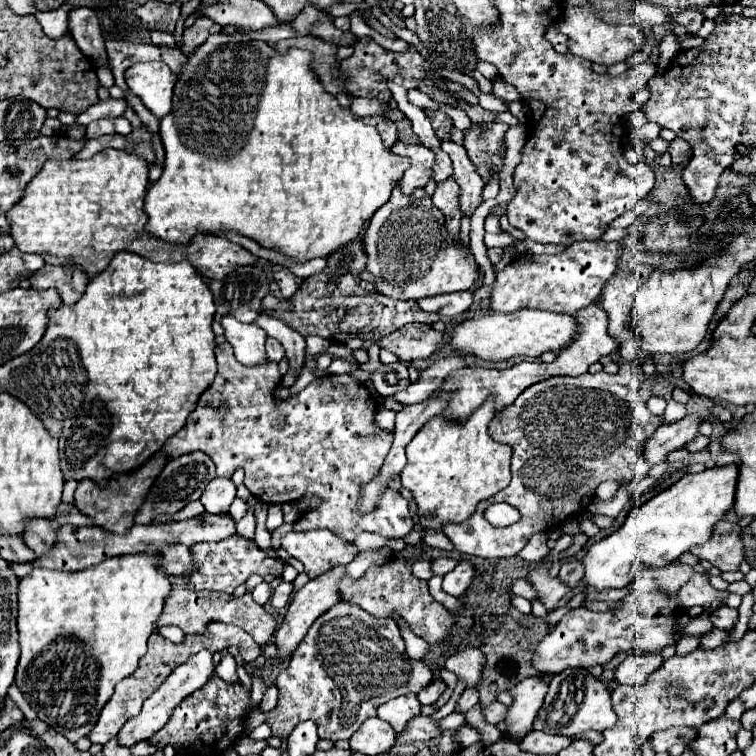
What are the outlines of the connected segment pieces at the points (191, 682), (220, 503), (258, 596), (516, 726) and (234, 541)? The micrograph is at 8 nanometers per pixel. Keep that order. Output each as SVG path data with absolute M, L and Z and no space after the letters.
M199 651L199 653L193 655L187 663L183 663L181 667L177 667L177 669L169 675L169 679L165 679L165 683L143 703L141 713L139 713L137 717L129 719L129 721L121 727L121 731L117 733L117 743L123 745L123 747L133 747L133 745L139 743L139 741L151 739L159 729L163 729L163 727L167 725L167 721L169 721L173 709L175 709L185 697L189 697L193 691L201 689L201 687L207 683L207 679L213 675L213 669L215 669L215 667L213 667L213 659L211 659L211 653L209 653L209 651Z
M215 477L213 481L209 481L209 485L201 497L201 503L207 513L225 515L225 513L229 513L229 505L233 499L235 499L233 481L223 479L223 477Z
M262 582L261 584L257 585L255 589L251 593L253 600L263 606L271 596L271 587L270 584L266 582Z
M529 677L511 689L511 695L515 701L509 707L509 713L505 719L505 723L509 725L507 735L521 739L531 731L535 715L543 705L545 693L547 693L547 681L537 677Z
M241 535L227 537L225 541L219 541L219 543L197 543L191 547L191 555L193 555L193 571L187 575L187 587L191 591L209 589L209 591L219 591L229 595L235 591L237 585L245 583L249 575L257 573L261 577L263 575L281 577L283 567L287 565L287 561L267 555L263 549L255 545L253 539L241 537Z

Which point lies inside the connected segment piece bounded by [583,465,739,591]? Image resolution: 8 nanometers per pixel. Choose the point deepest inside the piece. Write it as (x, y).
(660, 531)

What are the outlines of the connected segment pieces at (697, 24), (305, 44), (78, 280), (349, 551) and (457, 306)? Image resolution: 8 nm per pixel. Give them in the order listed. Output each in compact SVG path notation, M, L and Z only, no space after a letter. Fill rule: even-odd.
M679 9L679 11L673 11L671 13L671 19L679 25L683 25L687 31L695 33L701 29L705 17L703 17L703 11L701 9L693 9L693 11L685 11L685 9Z
M297 35L297 37L291 37L291 39L279 41L275 45L275 51L277 53L287 53L291 47L307 49L307 51L313 53L313 67L311 69L315 71L317 79L323 83L325 91L331 93L331 95L337 95L339 89L343 87L343 81L339 77L333 79L333 75L331 75L331 65L337 63L337 59L335 59L337 47L325 43L323 39L317 39L317 37L309 37L309 35L301 37L301 35Z
M45 265L41 271L33 273L29 281L31 287L37 291L51 289L51 287L57 289L65 305L75 305L87 287L87 275L69 265L61 265L61 267Z
M327 529L305 533L291 531L281 539L281 547L303 563L309 579L315 579L337 565L347 565L361 553L353 543L335 537Z
M471 291L447 293L447 295L437 295L437 297L425 297L425 299L419 299L417 303L423 311L437 313L443 317L455 317L469 309L469 305L473 303L473 293Z

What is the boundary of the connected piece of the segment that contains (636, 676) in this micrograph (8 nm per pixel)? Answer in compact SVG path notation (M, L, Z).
M635 655L635 657L627 657L615 671L615 679L621 683L621 685L643 685L647 681L647 677L657 671L661 667L663 659L659 655L649 655L649 657L641 657L641 655Z

